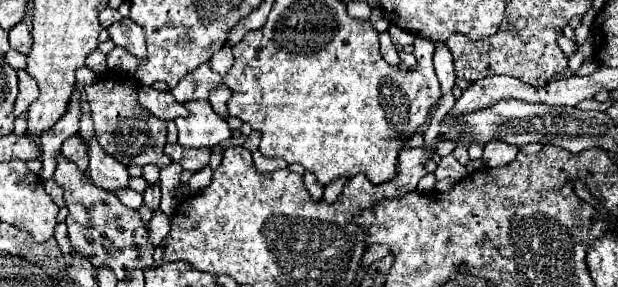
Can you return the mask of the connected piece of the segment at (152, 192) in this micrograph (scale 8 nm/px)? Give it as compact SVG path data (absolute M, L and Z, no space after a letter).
M148 185L144 191L144 205L148 205L148 209L154 213L160 209L160 185Z

